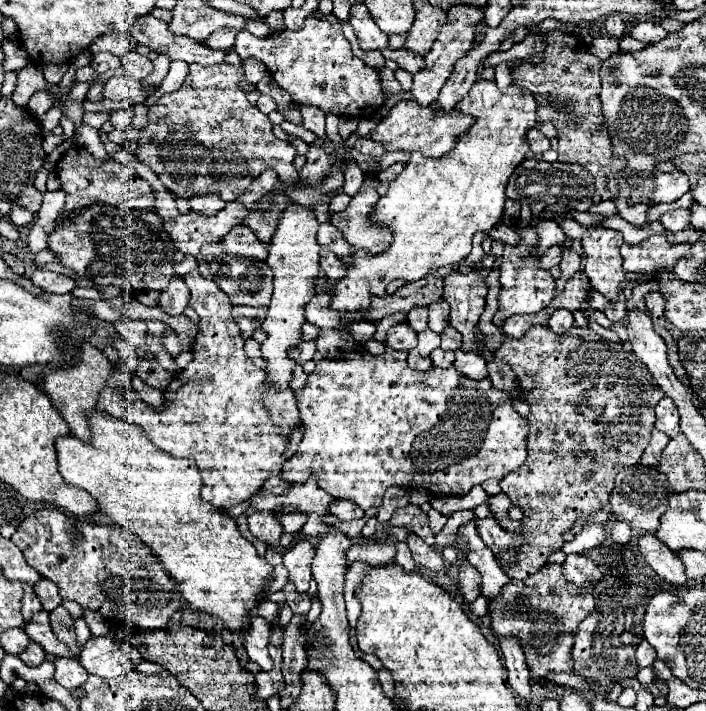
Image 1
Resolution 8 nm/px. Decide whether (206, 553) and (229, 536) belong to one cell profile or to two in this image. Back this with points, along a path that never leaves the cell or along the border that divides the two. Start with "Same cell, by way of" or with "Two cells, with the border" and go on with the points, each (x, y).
Same cell, by way of (223, 545)

